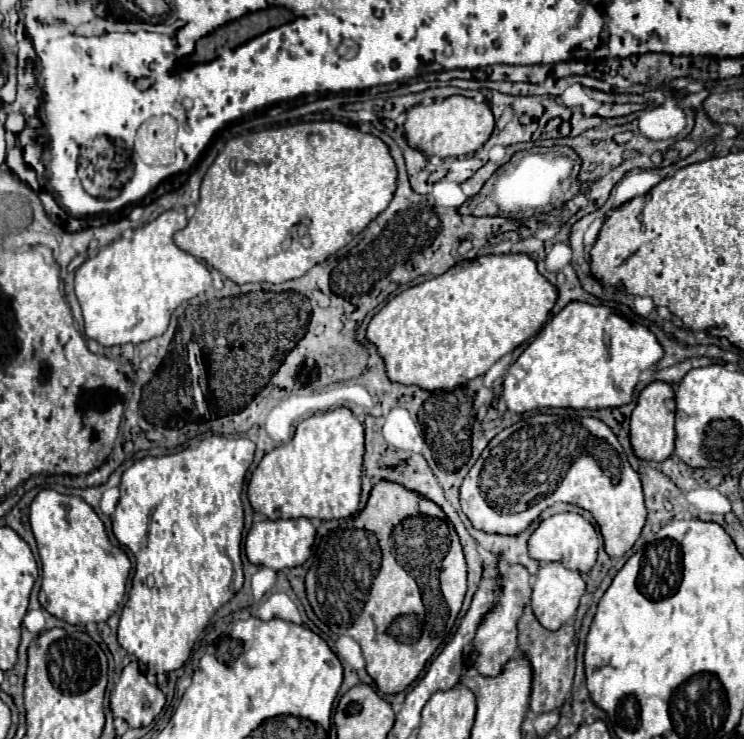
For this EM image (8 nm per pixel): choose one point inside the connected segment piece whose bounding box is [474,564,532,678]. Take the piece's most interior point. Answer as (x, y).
(495, 642)

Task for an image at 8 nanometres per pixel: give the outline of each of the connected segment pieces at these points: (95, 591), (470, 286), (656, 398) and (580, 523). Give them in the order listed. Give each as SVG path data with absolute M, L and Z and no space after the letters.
M42 490L30 504L30 528L36 538L38 556L42 560L42 588L38 594L42 608L48 610L54 618L64 620L68 624L108 620L118 610L118 604L124 598L130 560L122 548L110 544L98 514L82 498L64 496L54 490Z
M526 254L480 256L464 260L444 274L412 286L376 312L366 328L366 340L372 342L384 360L390 382L418 386L422 390L452 390L468 380L482 376L494 362L532 338L546 322L556 302L556 288L538 274L536 262Z
M652 382L640 392L638 404L630 414L630 444L638 458L662 462L672 454L674 436L676 436L674 434L674 412L676 412L676 404L674 404L674 390L670 384Z
M564 512L564 514L554 514L546 520L540 520L536 530L528 538L528 554L536 562L560 562L568 570L576 572L588 572L594 562L596 562L596 552L602 546L602 538L598 530L584 520L580 514Z

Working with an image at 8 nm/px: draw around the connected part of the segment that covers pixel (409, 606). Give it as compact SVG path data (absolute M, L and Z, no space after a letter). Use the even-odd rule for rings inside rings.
M384 480L372 488L366 508L358 516L342 522L320 540L314 550L314 562L306 574L306 596L314 614L334 634L350 636L360 644L366 672L382 694L398 694L418 678L426 662L450 634L464 594L466 560L460 540L444 512L434 502L408 492L400 484ZM400 526L406 526L402 528L404 534L394 540L394 530Z

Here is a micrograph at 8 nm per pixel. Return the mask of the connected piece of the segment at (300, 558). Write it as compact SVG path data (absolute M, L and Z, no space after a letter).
M292 518L292 520L262 520L256 522L246 536L246 556L256 566L266 566L272 570L296 568L306 562L314 544L316 530L308 518Z

